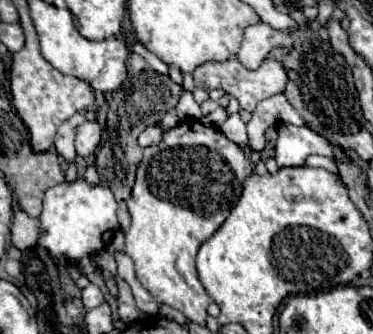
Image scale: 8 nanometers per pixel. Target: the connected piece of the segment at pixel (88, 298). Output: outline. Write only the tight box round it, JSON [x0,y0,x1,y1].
[82,284,104,310]

